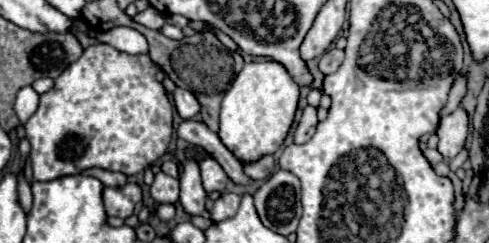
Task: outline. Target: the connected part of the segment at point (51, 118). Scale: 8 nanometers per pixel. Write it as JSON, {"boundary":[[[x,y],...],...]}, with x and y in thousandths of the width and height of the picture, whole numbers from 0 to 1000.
{"boundary":[[[196,177],[172,202],[168,235],[151,251],[110,333],[110,358],[82,399],[74,465],[53,498],[53,564],[65,597],[61,654],[70,745],[106,745],[131,720],[160,720],[176,695],[200,687],[278,720],[303,679],[335,646],[352,580],[352,432],[339,399],[335,350],[319,325],[327,276],[303,218],[262,226],[221,177]]]}

